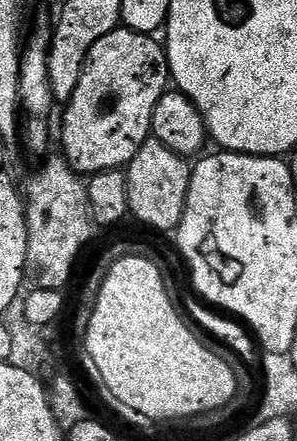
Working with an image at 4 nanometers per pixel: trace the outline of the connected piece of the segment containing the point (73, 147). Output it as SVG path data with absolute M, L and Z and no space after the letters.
M118 26L111 34L99 38L91 46L89 61L85 63L79 86L75 94L64 105L65 117L61 120L61 148L65 161L82 177L88 178L98 172L111 172L124 169L139 154L153 130L153 115L159 98L170 87L169 58L166 49L152 35L132 32L129 28Z

